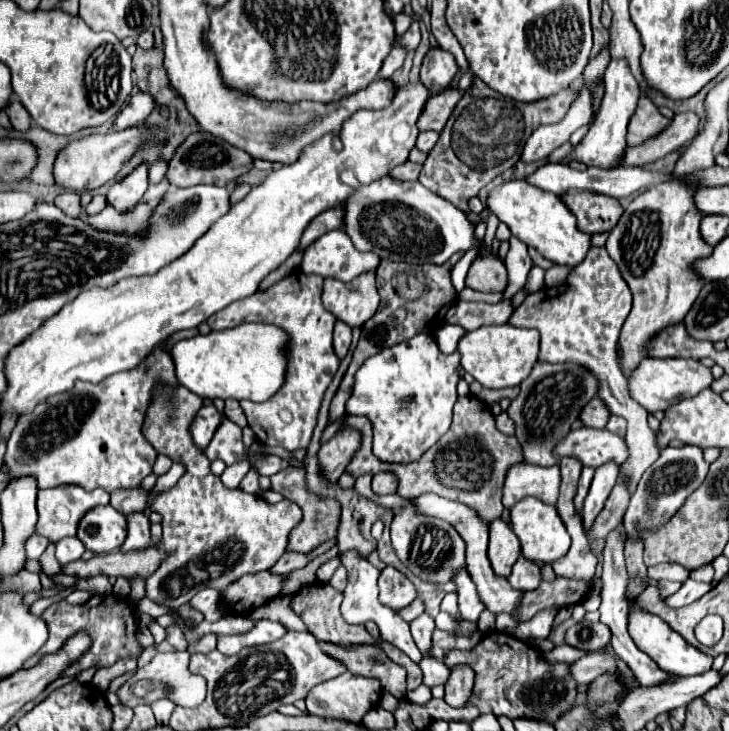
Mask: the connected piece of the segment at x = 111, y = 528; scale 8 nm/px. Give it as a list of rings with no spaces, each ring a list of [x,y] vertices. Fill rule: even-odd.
[[[97,506],[85,514],[77,536],[91,552],[113,552],[123,546],[127,538],[127,520],[113,506]]]

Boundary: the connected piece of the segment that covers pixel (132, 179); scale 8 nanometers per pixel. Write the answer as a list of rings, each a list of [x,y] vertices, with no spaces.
[[[139,164],[131,174],[127,174],[123,180],[119,180],[117,184],[113,184],[107,192],[107,202],[113,204],[117,210],[129,210],[133,208],[133,204],[141,202],[149,178],[147,178],[149,166],[147,164]]]

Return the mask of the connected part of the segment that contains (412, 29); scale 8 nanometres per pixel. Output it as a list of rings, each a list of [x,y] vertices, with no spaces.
[[[413,20],[413,22],[411,22],[411,26],[409,26],[409,30],[407,30],[403,36],[399,36],[399,42],[401,42],[407,50],[415,50],[415,48],[419,46],[419,40],[421,40],[419,22],[417,22],[417,20]]]

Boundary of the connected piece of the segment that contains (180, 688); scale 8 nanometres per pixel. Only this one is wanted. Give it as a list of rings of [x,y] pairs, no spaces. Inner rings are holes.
[[[183,650],[183,652],[171,652],[171,654],[155,654],[155,658],[139,668],[119,690],[117,690],[117,698],[123,706],[137,706],[137,704],[147,704],[151,698],[157,700],[157,698],[165,698],[165,688],[169,688],[169,700],[173,700],[175,704],[179,706],[185,706],[185,708],[195,708],[199,706],[203,700],[205,700],[205,680],[201,676],[195,676],[195,674],[189,674],[187,670],[187,664],[189,664],[189,652]],[[139,680],[147,680],[151,684],[151,692],[147,692],[147,696],[139,698],[133,694],[133,686],[139,682]],[[161,684],[163,684],[163,690],[161,690]]]

